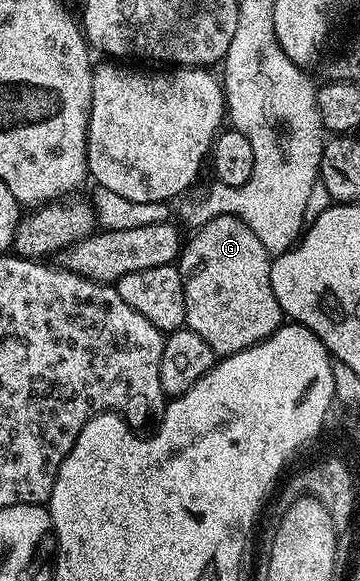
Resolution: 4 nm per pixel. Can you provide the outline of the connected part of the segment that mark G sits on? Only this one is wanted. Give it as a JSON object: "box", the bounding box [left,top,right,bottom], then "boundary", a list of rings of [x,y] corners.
{"box":[177,215,285,356],"boundary":[[[218,215],[204,227],[198,228],[191,240],[182,244],[177,266],[183,274],[183,292],[185,293],[186,326],[195,331],[215,350],[216,356],[232,355],[262,343],[264,339],[282,327],[285,316],[277,297],[271,288],[271,260],[265,245],[257,241],[257,236],[245,221],[235,215]]]}

